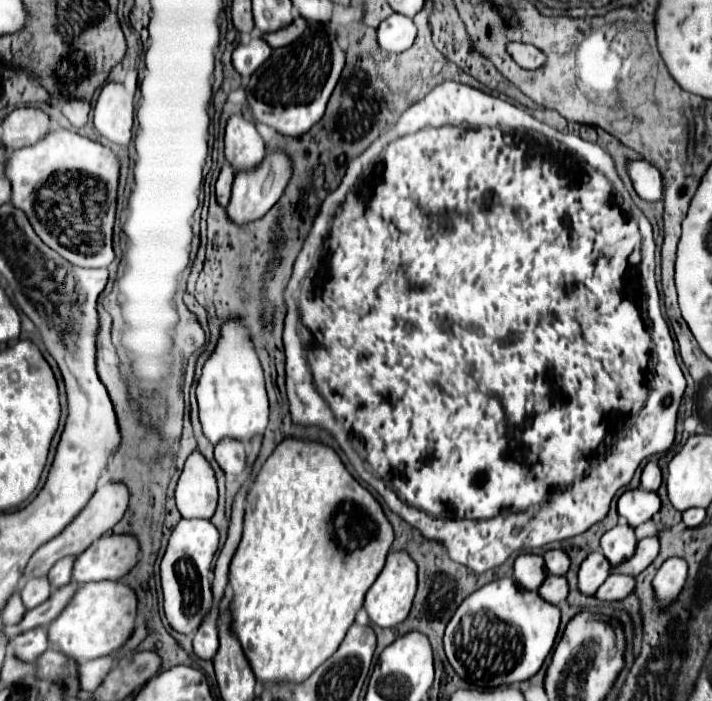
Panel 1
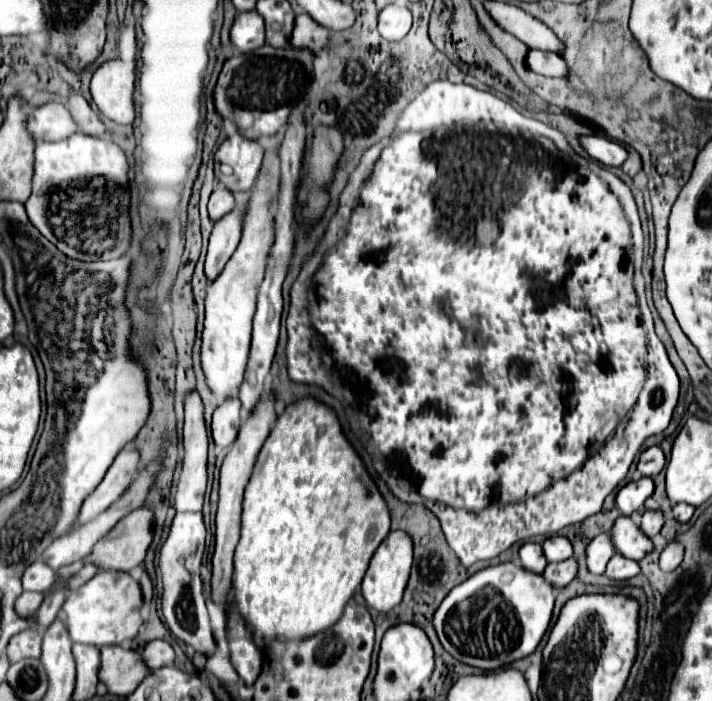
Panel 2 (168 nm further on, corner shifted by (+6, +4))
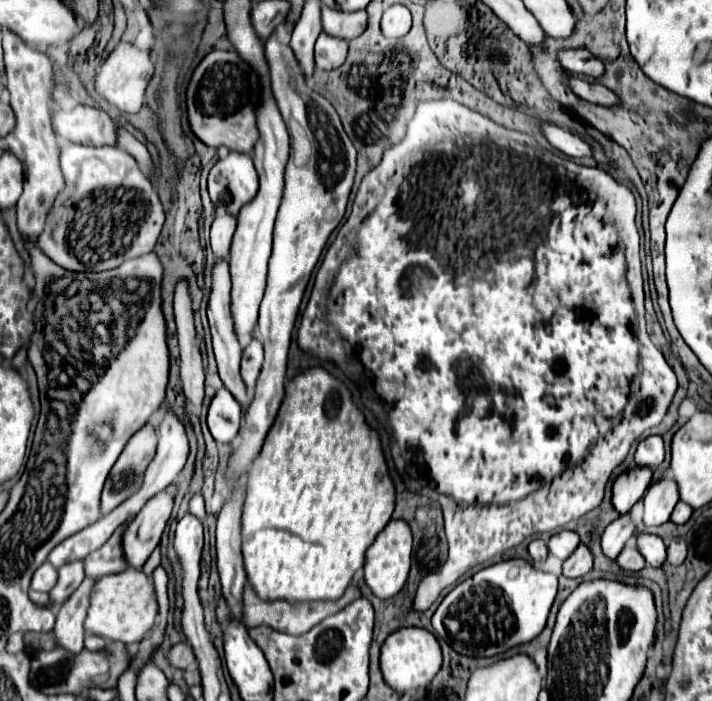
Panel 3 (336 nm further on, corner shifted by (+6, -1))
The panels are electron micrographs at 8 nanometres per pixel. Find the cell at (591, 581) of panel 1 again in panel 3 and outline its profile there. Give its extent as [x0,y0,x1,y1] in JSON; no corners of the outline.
[600,514,634,560]

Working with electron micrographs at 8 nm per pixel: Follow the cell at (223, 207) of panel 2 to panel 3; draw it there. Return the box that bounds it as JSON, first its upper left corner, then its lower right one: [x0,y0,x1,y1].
[210,206,236,258]

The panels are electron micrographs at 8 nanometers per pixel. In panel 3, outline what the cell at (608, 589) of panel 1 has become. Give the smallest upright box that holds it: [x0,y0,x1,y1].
[616,540,644,572]

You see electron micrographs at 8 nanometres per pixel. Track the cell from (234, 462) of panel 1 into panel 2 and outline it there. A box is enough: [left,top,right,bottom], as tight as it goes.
[212,397,240,447]

